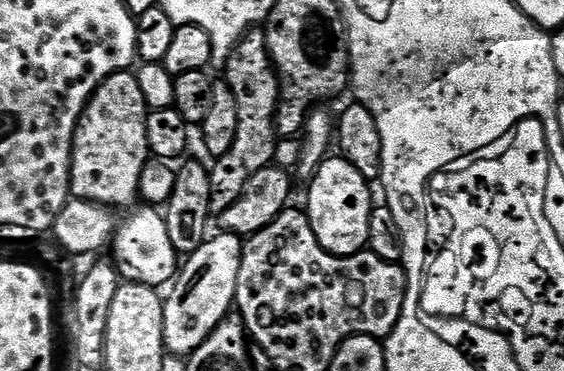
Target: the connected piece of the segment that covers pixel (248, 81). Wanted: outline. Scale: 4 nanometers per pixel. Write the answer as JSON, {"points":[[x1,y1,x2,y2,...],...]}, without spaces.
{"points":[[260,29,250,30,233,49,228,64,223,67,223,80,230,86,237,101,238,131,231,150,216,159,212,163,214,166,211,166,209,209,217,216,231,208,235,200,239,200,247,180,251,180,251,176,255,176,255,172,259,172,264,166,270,165,277,151,277,103,283,97,283,82,277,67,273,65,269,45,265,43,265,35]]}

